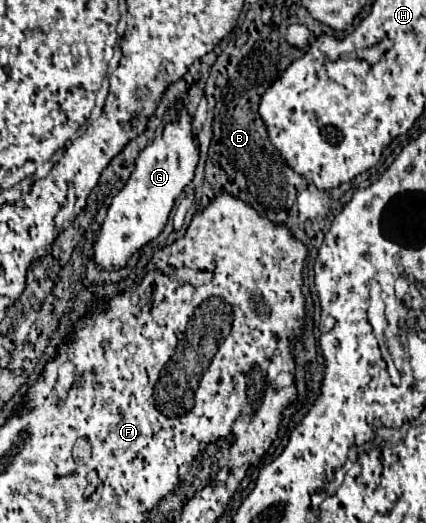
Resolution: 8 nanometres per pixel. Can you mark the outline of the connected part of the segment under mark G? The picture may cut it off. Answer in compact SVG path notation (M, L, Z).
M180 98L178 102L168 106L168 112L164 114L160 128L156 130L154 140L138 154L132 176L114 196L108 208L94 254L94 260L104 270L122 268L140 246L154 240L162 232L176 196L194 178L198 156L200 146L198 138L192 132L192 116L186 112L184 100Z

